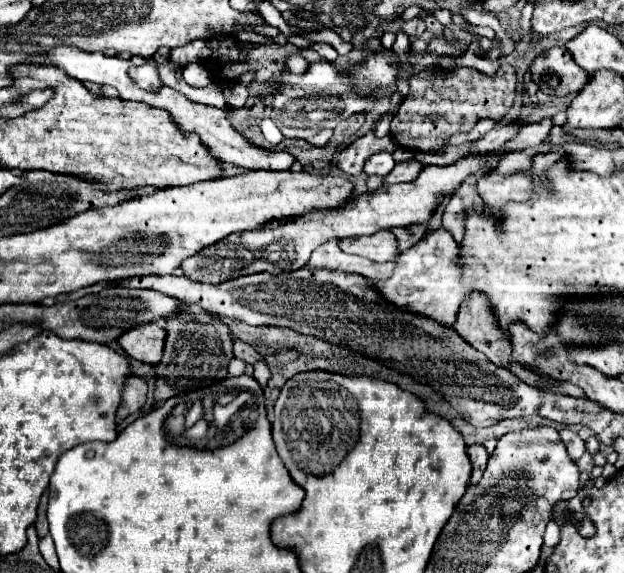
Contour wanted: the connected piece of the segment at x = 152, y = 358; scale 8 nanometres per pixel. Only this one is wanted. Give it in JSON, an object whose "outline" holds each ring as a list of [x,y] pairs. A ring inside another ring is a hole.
{"outline":[[[142,324],[124,332],[118,342],[128,356],[146,364],[158,364],[166,344],[166,330],[158,324]]]}

